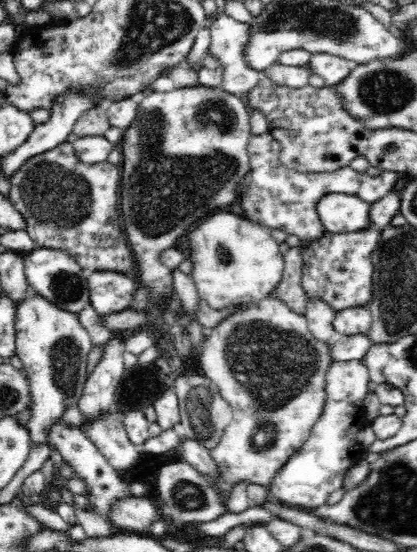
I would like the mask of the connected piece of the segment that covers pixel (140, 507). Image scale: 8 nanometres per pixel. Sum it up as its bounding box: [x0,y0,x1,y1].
[108,496,163,535]

